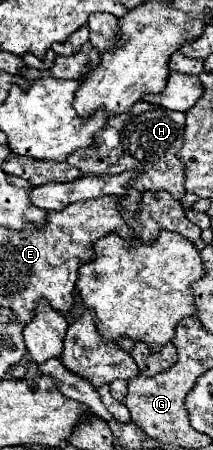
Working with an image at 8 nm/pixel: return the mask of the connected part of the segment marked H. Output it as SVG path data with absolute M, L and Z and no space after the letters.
M136 102L128 112L108 118L108 126L94 136L94 144L76 150L68 156L68 164L80 168L88 176L120 174L126 170L144 170L134 188L144 190L166 190L176 200L186 194L184 188L184 162L178 158L178 150L184 144L186 114L160 108L150 102Z

